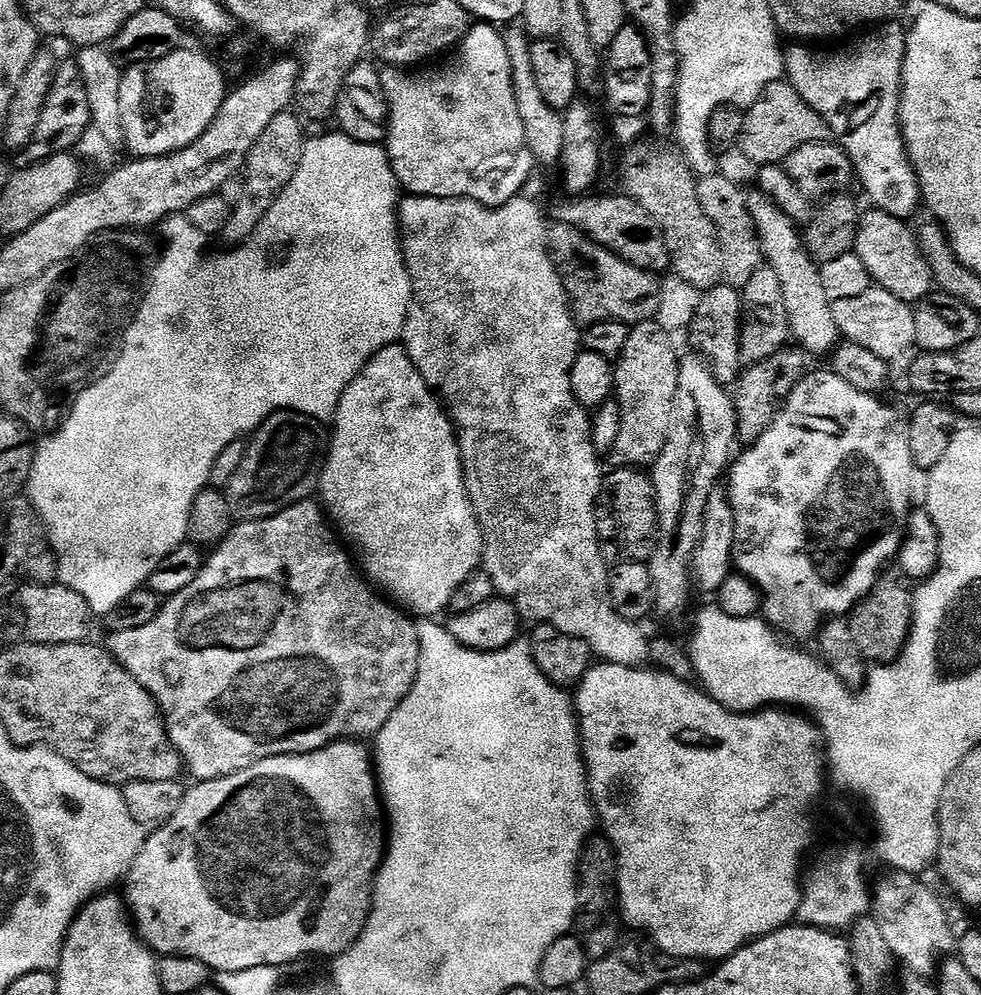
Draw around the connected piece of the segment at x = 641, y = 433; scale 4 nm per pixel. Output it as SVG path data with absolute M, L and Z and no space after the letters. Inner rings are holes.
M655 320L637 324L629 331L626 350L614 364L614 396L620 406L622 430L618 430L618 442L606 456L612 468L644 470L655 465L672 433L680 362L666 330Z

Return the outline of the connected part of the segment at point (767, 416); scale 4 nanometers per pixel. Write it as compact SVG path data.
M786 346L778 350L778 354L770 354L770 358L745 367L731 393L732 405L736 411L736 435L741 445L750 446L758 442L758 438L762 438L762 434L770 430L776 416L790 398L790 394L808 375L810 371L808 363L810 357L803 348Z

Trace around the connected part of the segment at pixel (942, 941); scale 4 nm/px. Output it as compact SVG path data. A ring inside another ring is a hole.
M898 871L891 875L882 877L877 888L875 885L871 893L871 915L875 916L893 957L902 960L909 973L931 977L937 971L938 961L945 955L943 952L954 944L954 936L952 940L952 932L948 929L948 912L943 902L920 881L923 879L919 875Z

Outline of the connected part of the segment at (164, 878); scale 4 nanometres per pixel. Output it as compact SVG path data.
M337 740L317 752L307 752L301 756L271 756L229 776L193 783L193 788L189 787L184 793L178 814L145 839L138 858L127 874L126 903L140 939L161 957L198 958L198 962L206 962L206 966L216 974L249 970L254 966L283 969L284 964L292 964L303 956L335 958L354 946L366 926L368 915L372 913L372 890L386 851L386 816L382 811L374 756L362 745L355 740Z

